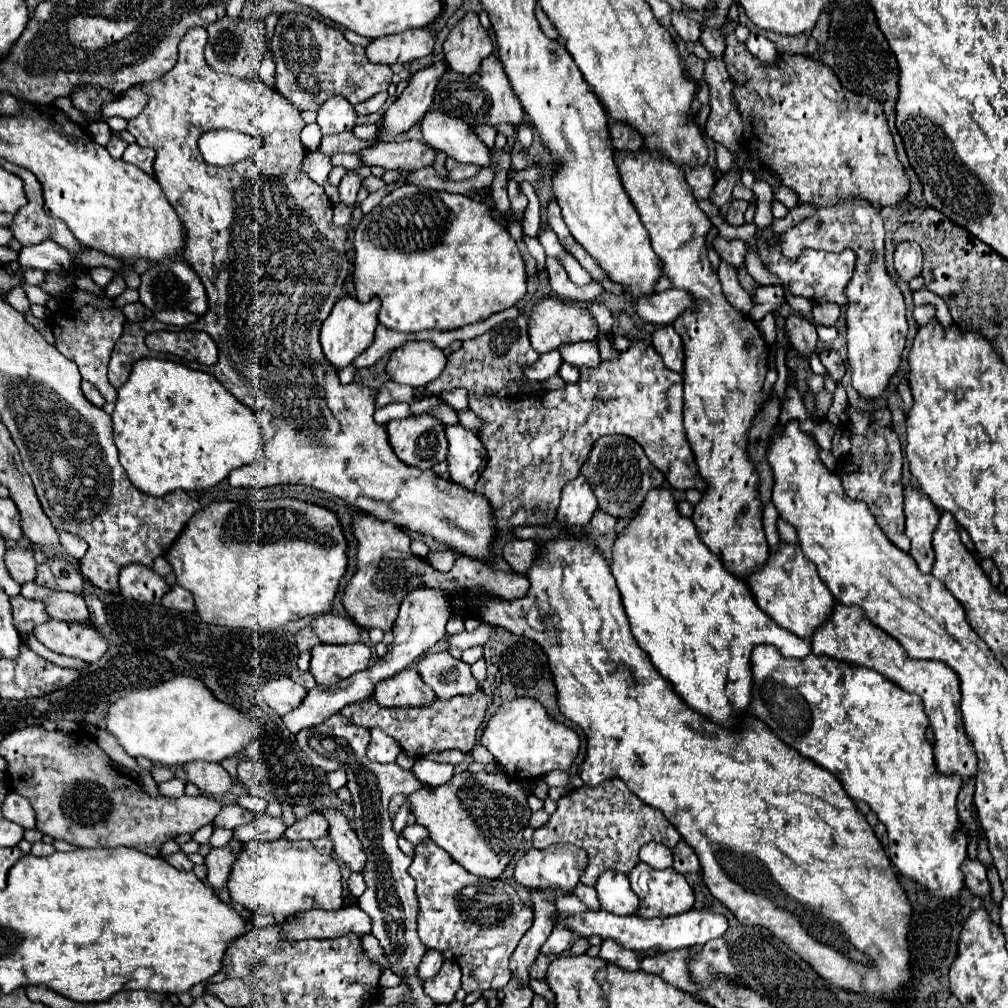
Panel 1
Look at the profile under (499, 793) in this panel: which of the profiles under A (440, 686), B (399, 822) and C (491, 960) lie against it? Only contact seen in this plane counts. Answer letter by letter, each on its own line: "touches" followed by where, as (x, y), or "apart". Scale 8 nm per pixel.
A: apart
B: touches (410, 805)
C: touches (459, 863)

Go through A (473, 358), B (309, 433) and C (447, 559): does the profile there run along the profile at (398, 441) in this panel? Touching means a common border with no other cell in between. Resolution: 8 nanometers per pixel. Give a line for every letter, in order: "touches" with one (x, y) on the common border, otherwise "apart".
A: apart
B: touches (398, 457)
C: apart

